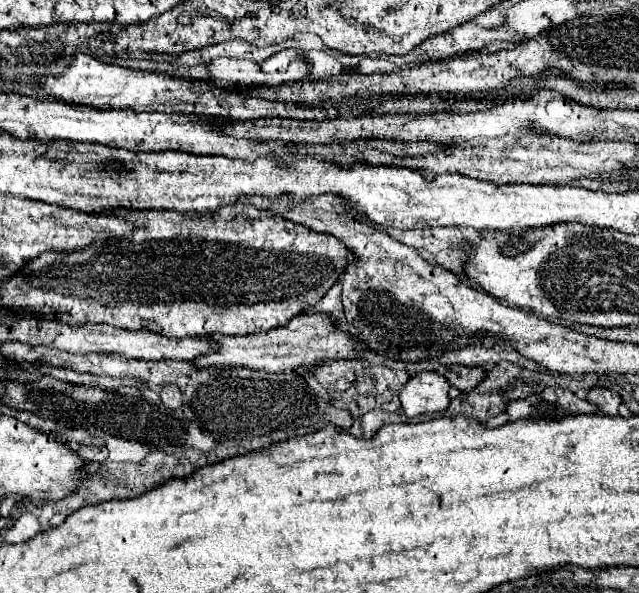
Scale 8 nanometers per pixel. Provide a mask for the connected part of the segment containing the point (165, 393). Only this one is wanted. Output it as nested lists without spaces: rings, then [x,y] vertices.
[[[162,386],[160,400],[170,410],[178,410],[182,406],[182,394],[180,394],[180,390],[176,386]]]

